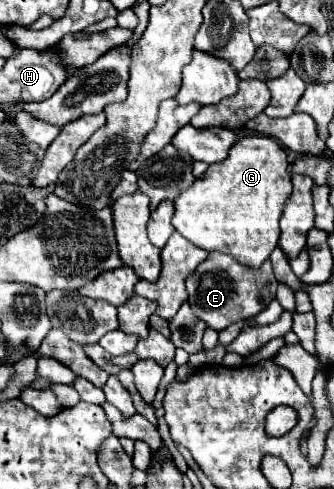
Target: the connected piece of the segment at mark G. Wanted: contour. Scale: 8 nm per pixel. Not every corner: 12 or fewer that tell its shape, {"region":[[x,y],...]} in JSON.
{"region":[[246,135],[178,195],[172,225],[260,267],[292,181]]}

